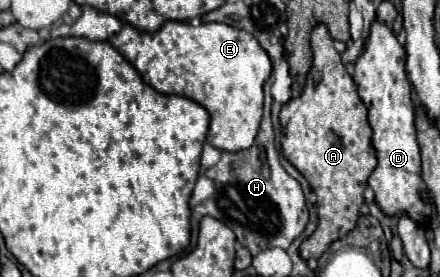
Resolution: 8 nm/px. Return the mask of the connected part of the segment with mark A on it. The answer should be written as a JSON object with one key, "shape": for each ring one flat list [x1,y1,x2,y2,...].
{"shape":[[317,25,315,29,313,29,313,33,311,33,311,49,313,49,313,67,311,67,311,71,309,71,309,77,307,77,307,83,305,83,305,87,303,87,303,91,301,91,301,95,299,97,295,97,295,99,291,99,289,103,285,103,283,105,283,109,281,109,281,115,279,115,279,121,281,121,281,127,285,127,285,131,283,131,283,139,281,139,281,149,283,149,283,155,285,155,285,159,309,181,309,185,311,185,311,189,317,193,317,213,319,213,319,225,317,225,317,229,315,229,315,233,307,239,307,241,303,241,301,243,301,247,299,247,299,253,301,253,301,257,303,259,311,259,311,257,315,257,315,259,319,259,321,255,323,255,323,251,333,243,333,241,337,241,337,239,341,239,341,237,345,237,353,227,355,227,355,223,357,223,357,217,359,217,359,207,363,205,363,191,365,191,365,187,367,187,367,179,369,179,369,175,373,173,373,169,375,169,375,165,377,165,377,159,375,159,375,149,373,149,373,145,371,145,371,127,369,127,369,121,367,121,367,107,363,105,363,101,359,99,359,95,357,95,357,85,355,85,355,81,353,81,353,77,345,71,345,65,341,63,341,55,335,51,335,47,333,47,333,39,331,39,331,35,329,35,329,31,327,31,327,27,325,25]]}

